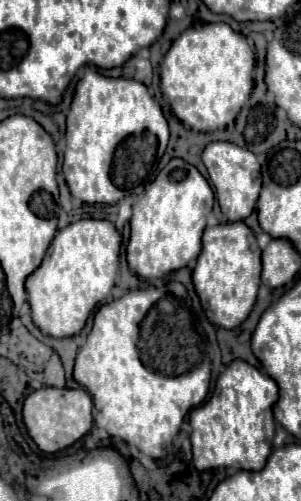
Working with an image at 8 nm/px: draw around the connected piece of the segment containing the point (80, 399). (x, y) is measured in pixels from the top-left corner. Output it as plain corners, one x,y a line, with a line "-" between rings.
40,388
24,400
22,418
30,438
42,452
58,452
80,440
92,428
92,398
84,388

